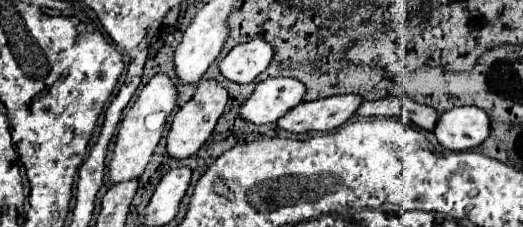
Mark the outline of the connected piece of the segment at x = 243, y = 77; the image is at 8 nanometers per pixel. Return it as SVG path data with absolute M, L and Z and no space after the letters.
M255 38L245 44L235 46L219 64L223 76L227 80L247 84L253 82L273 60L273 46Z

